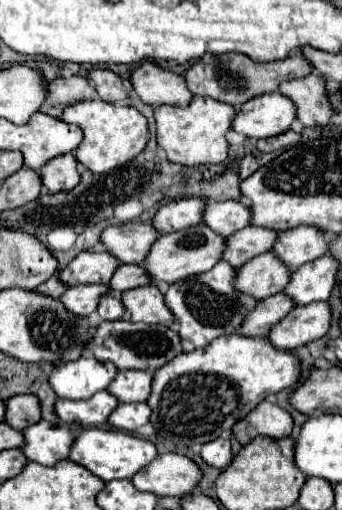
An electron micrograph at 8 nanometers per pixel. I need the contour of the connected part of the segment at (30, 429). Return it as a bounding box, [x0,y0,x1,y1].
[20,421,74,465]

